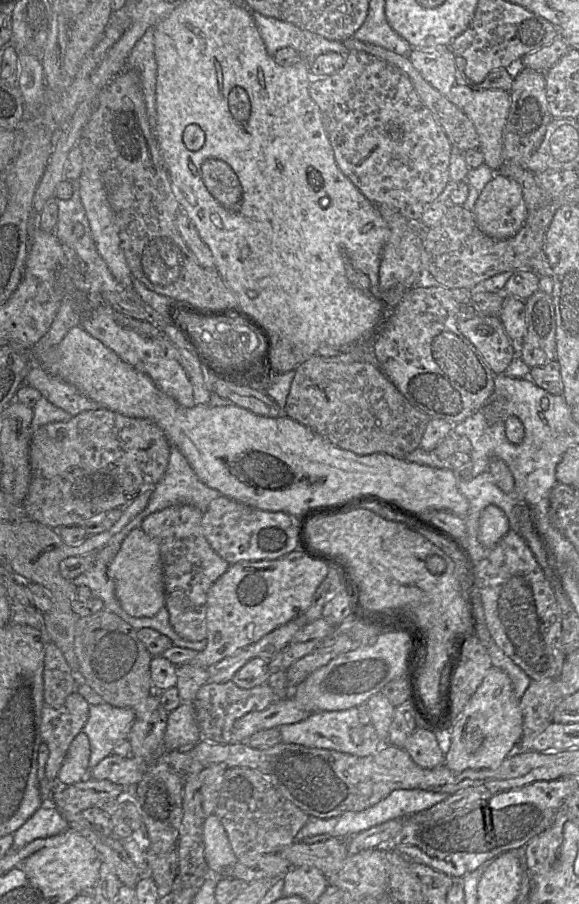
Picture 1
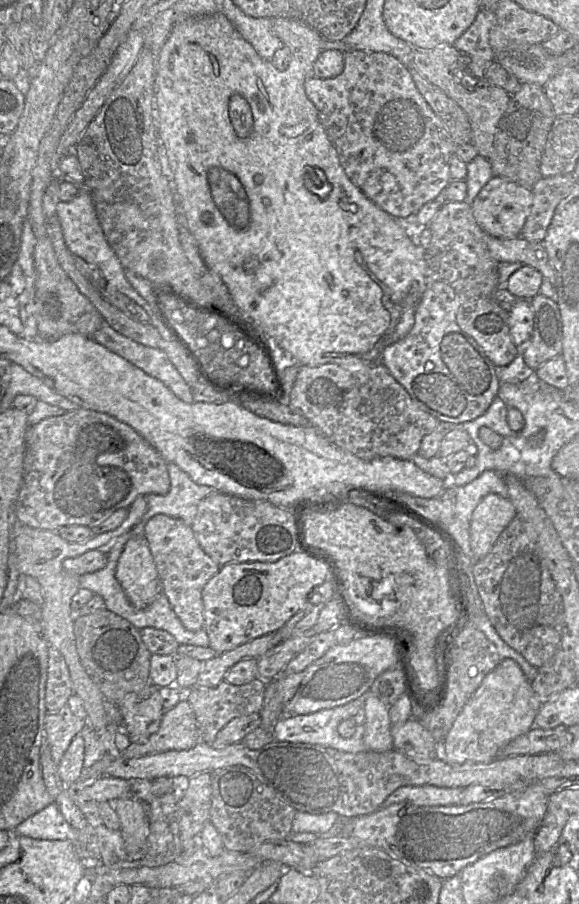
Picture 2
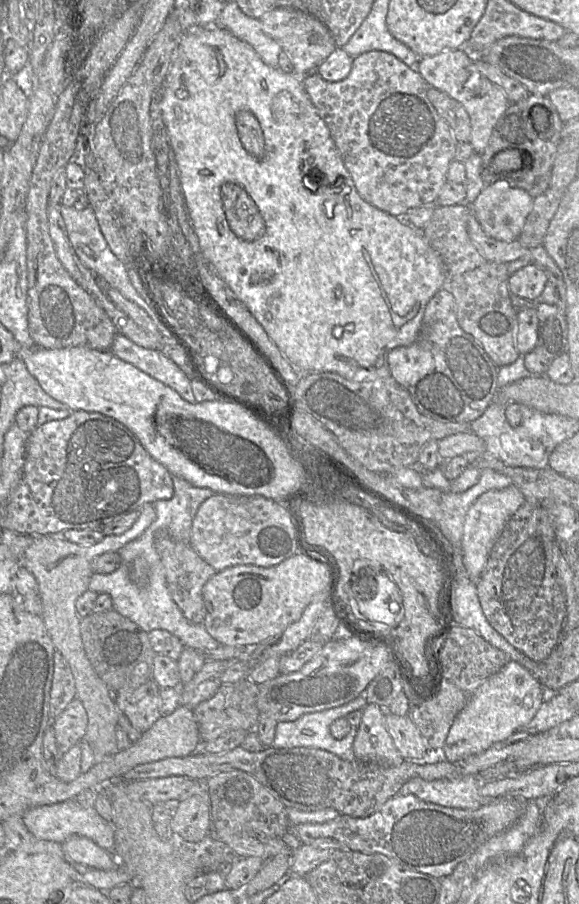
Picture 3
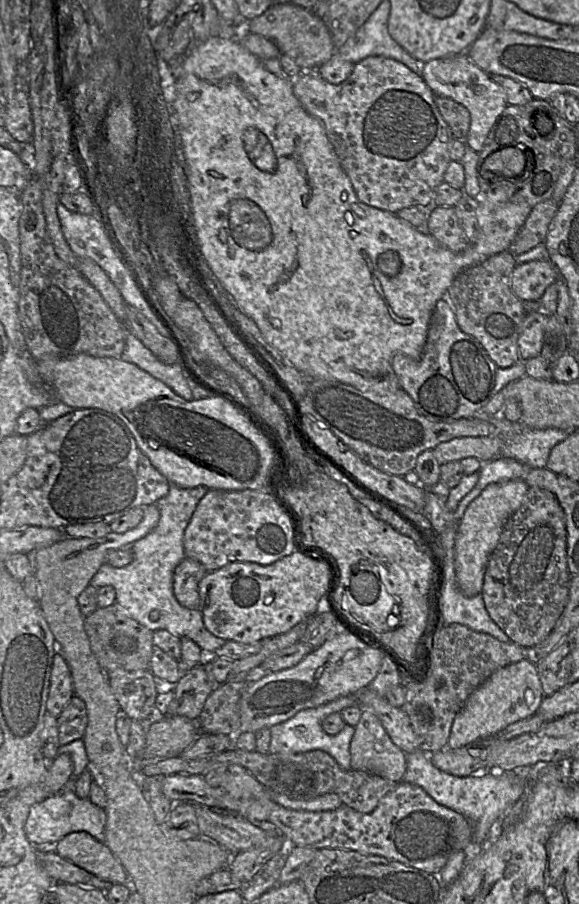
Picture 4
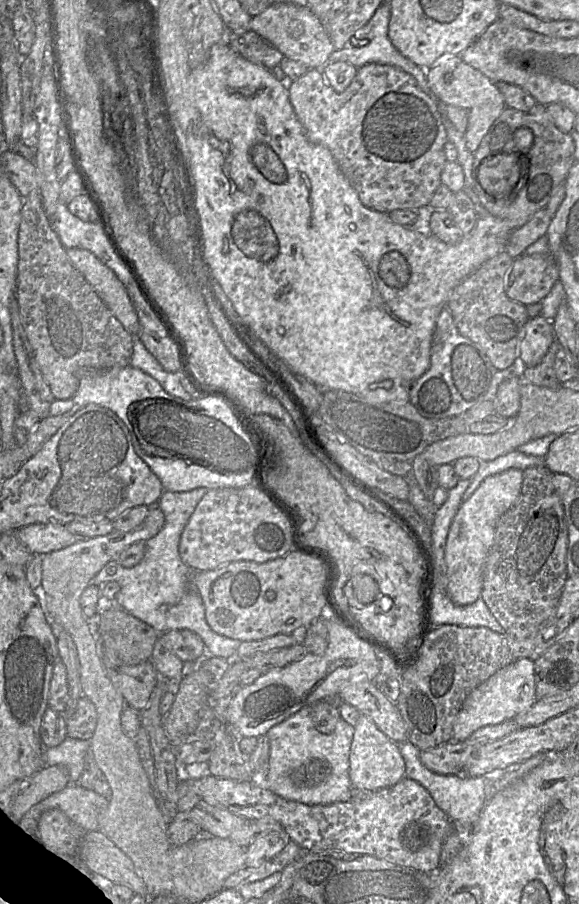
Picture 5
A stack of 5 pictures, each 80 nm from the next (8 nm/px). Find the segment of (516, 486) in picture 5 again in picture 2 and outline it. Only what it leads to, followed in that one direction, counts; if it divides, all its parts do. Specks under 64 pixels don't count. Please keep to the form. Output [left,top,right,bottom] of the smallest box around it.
[470,493,516,561]

